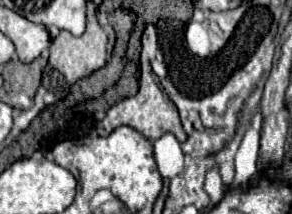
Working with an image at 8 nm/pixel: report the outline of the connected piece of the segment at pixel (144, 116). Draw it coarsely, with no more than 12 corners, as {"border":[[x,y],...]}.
{"border":[[157,29],[141,37],[141,87],[115,103],[95,130],[102,137],[129,125],[155,141],[187,141],[175,103],[151,71]]}

